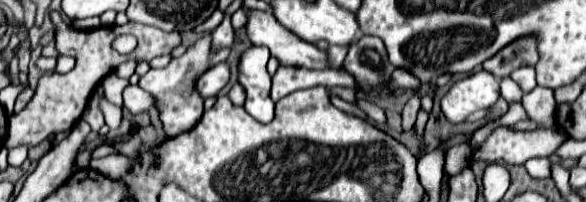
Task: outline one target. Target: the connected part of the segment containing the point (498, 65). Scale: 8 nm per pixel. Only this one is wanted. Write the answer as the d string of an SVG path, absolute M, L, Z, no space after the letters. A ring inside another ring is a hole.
M521 36L515 42L507 44L499 50L493 58L483 62L483 68L497 78L511 76L513 70L521 66L535 66L539 60L537 54L537 38L535 36Z

